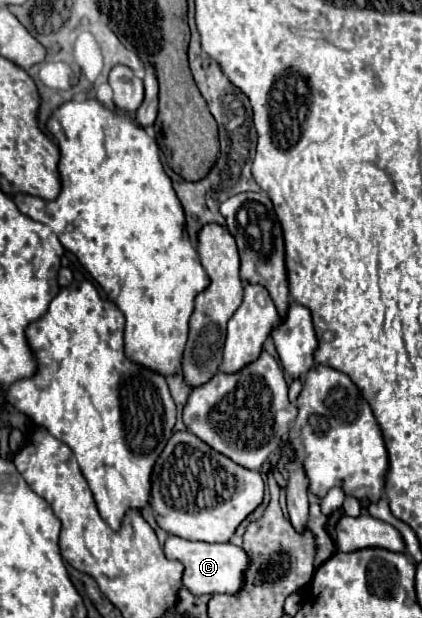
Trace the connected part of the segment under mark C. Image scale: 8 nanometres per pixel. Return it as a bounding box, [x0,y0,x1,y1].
[165,535,249,595]

